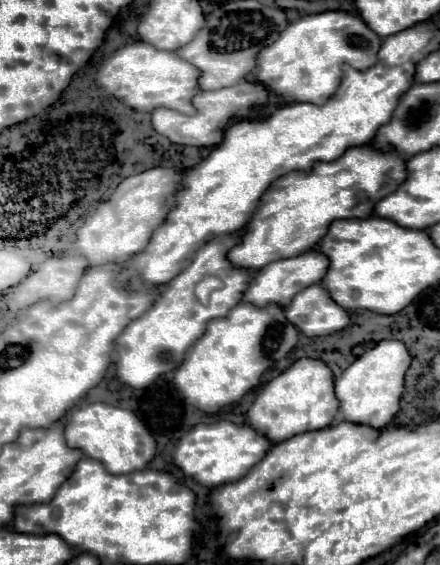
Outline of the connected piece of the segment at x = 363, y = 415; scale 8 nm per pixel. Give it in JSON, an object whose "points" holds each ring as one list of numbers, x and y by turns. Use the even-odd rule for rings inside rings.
{"points":[[382,340,366,354,362,354,354,364,350,364,342,376,336,378,336,396,340,400,340,410,336,422,360,422,374,428,384,428,392,422,394,414,400,410,400,398,404,392,404,378,410,368,412,356,404,342]]}

